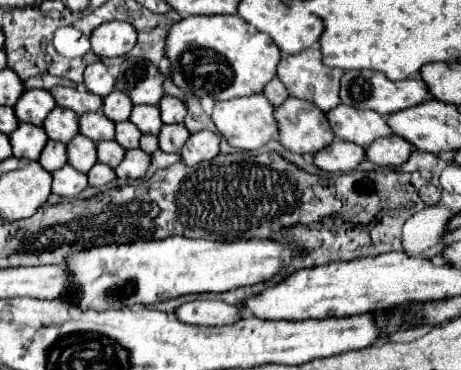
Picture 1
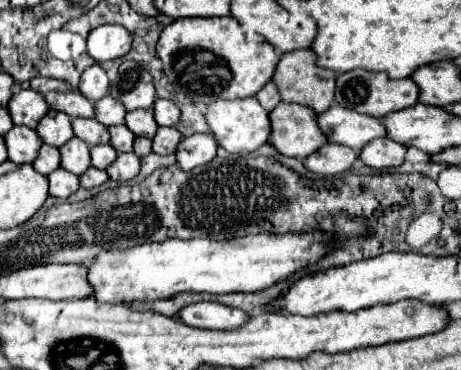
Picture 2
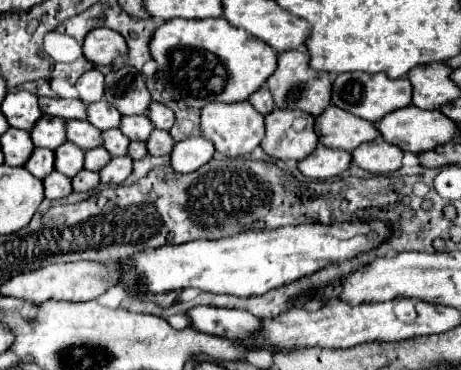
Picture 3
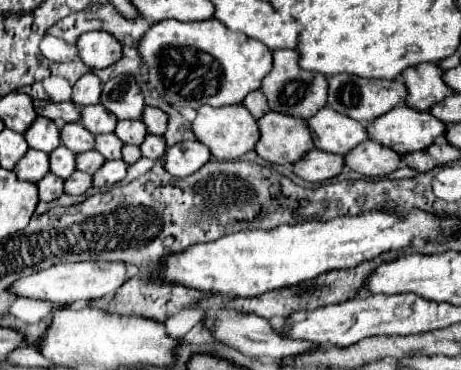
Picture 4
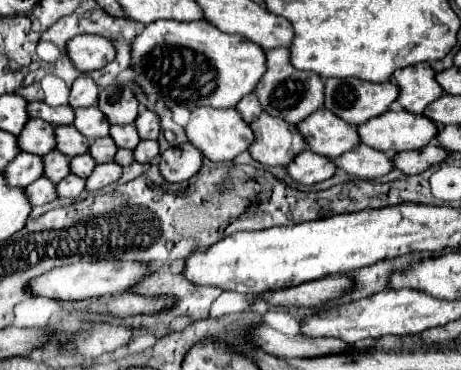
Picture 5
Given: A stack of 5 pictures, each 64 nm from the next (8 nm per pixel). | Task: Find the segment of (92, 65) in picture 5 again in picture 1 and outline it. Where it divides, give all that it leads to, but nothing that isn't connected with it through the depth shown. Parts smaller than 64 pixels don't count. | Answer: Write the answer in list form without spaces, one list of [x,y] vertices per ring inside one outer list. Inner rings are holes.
[[[108,22],[98,26],[90,36],[92,52],[104,56],[124,56],[136,44],[136,30],[128,22]]]

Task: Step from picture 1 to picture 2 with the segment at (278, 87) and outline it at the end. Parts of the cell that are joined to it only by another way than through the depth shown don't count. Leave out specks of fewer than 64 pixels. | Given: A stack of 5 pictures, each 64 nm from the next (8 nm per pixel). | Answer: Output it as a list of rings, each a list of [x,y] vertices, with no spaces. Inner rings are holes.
[[[272,80],[256,94],[256,98],[260,100],[260,104],[270,112],[280,104],[280,92],[276,92],[276,84],[272,84]]]

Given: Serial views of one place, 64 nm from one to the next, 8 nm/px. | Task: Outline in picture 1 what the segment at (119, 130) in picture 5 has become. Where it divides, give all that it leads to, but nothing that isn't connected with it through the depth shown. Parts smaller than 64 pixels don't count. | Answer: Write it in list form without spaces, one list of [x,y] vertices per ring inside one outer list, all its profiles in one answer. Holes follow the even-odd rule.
[[[134,106],[130,120],[142,130],[142,134],[158,134],[162,128],[160,108],[158,106]]]

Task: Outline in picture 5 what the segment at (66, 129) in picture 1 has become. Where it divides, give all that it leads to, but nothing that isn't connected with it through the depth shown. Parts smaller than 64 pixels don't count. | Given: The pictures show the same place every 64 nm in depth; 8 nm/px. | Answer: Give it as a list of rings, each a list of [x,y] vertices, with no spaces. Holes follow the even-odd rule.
[[[32,118],[32,120],[28,120],[28,124],[24,126],[24,130],[18,136],[20,148],[24,152],[44,156],[56,148],[54,146],[56,136],[52,136],[52,132],[54,132],[52,124],[44,124],[44,120],[40,120],[40,118]]]

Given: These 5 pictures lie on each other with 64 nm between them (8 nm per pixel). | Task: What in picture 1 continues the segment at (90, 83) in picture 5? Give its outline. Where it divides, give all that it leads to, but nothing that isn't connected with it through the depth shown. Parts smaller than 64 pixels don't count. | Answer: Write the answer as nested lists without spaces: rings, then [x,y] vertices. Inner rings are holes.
[[[94,62],[84,72],[84,84],[90,92],[98,96],[108,96],[114,90],[114,76],[108,72],[108,66],[104,62]]]

